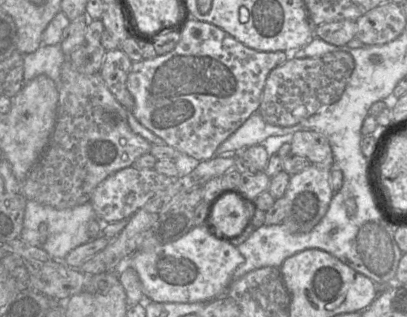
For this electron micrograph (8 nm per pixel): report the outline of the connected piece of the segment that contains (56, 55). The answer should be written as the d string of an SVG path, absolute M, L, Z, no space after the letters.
M60 43L55 45L41 45L36 51L24 55L22 64L24 67L23 82L40 74L45 74L55 82L59 81L62 64L67 59Z

